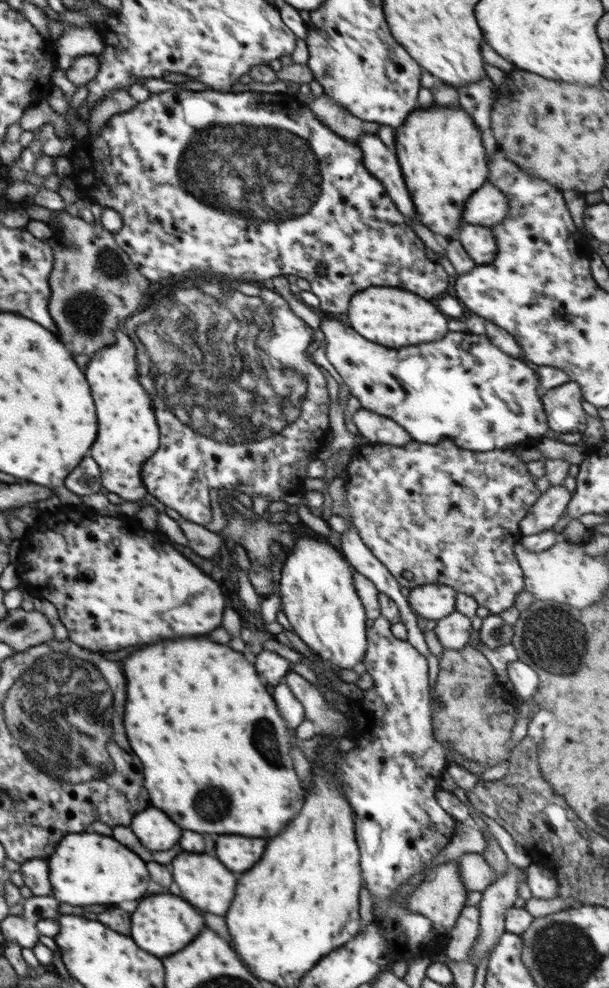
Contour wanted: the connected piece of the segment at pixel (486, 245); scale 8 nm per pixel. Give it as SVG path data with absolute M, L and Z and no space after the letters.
M463 224L458 236L461 245L478 265L490 264L497 253L497 240L493 228L483 225Z

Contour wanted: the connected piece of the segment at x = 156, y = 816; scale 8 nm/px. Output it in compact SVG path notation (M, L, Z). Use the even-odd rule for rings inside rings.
M148 808L133 818L131 824L134 834L152 852L170 850L180 840L182 830L158 808Z

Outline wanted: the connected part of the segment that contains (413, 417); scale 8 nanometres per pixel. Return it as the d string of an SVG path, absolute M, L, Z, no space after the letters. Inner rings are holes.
M336 319L321 321L320 329L326 340L326 356L348 386L351 398L358 398L361 408L390 417L416 442L435 445L447 440L459 449L488 452L535 443L548 430L541 393L536 389L540 386L535 367L502 352L488 334L448 331L438 342L394 350L362 338Z

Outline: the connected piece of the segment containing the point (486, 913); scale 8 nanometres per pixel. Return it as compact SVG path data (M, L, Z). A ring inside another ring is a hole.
M515 867L483 890L483 897L479 902L480 922L479 934L476 938L478 945L471 946L469 960L477 966L486 952L498 944L500 935L505 931L505 914L512 908L514 901L518 898L518 887L522 881L526 881L524 868Z

